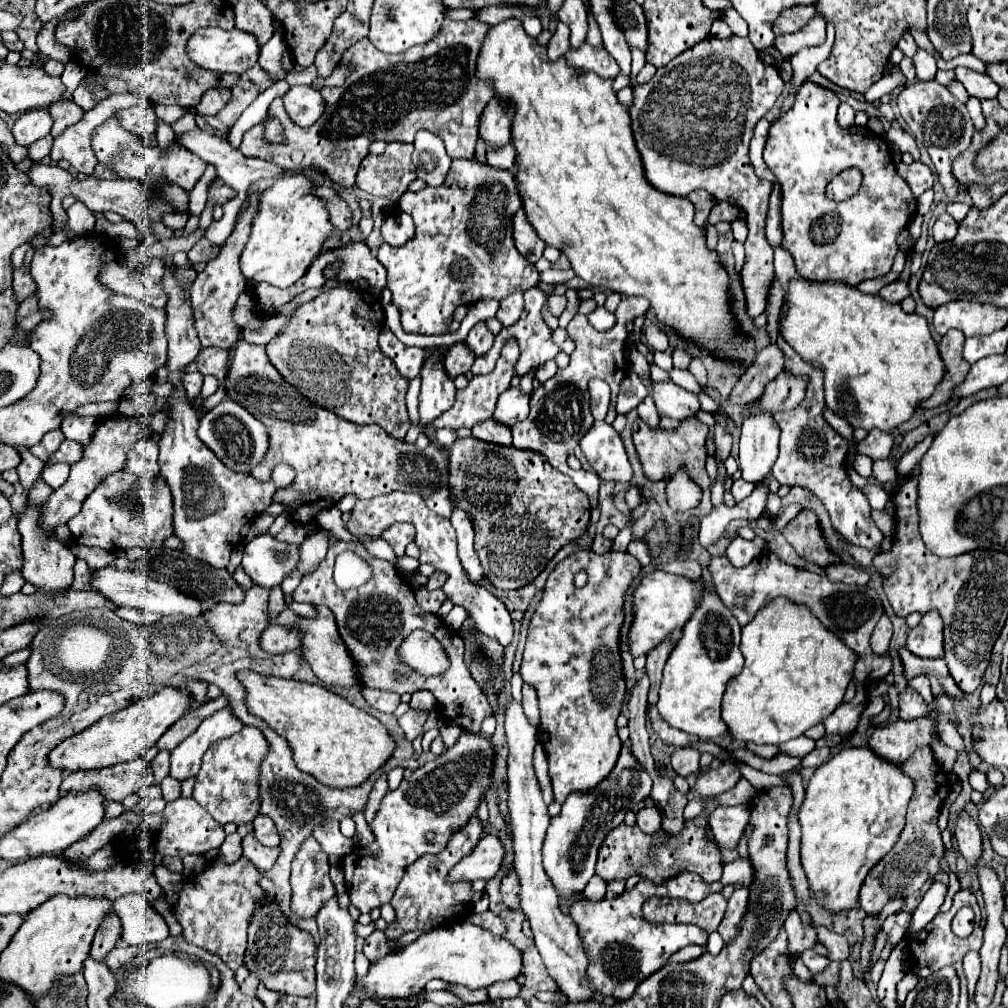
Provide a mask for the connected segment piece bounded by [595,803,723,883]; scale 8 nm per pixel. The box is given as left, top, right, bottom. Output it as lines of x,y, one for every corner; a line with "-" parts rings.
709,803
705,811
691,819
685,821
683,829
675,835
663,833
659,829
655,835
647,835
639,831
637,825
629,827
621,823
619,827
611,829
605,837
605,841
599,847
599,859
597,859
597,869
595,875
599,875
603,881
627,881
631,875
639,875
641,879
649,879
651,883
665,883
667,879
689,871
697,873
705,883
713,883
721,877
721,861
719,861
719,845
707,837
707,825
709,825
709,815
717,809
717,803

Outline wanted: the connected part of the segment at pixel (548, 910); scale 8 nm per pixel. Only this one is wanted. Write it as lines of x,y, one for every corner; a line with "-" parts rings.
509,701
505,707
505,735
509,745
507,757
507,779
509,779
509,811
511,811
511,825
513,825
513,851
515,851
515,871
521,881
521,909
529,919
535,945
545,961
549,975
557,981
559,989
569,997
573,1003
585,1003
593,999
593,989
587,981
587,955
583,951
583,941
579,937
577,923
563,915
557,903
557,891
551,887
547,873
543,871
541,861
541,847
545,839
545,831
549,825
547,805
539,795
539,783
535,783
533,771
533,749
537,745
537,729
527,723
521,703

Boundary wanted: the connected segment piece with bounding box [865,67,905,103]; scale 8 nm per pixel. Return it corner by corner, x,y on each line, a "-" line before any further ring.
893,67
889,75
885,75
883,79
879,79
873,87
869,87
869,89
865,91
865,101
867,101
867,103
873,103
875,99
881,99
885,93
895,91
899,85
901,85
901,87
905,85
905,77
903,77
903,73
901,73
899,67

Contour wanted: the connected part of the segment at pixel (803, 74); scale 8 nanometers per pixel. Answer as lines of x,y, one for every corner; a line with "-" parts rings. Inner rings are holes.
827,21
827,39
825,39
825,43
819,45
819,47
805,47
805,49
797,51
797,53
791,57
795,93
799,91
799,85
801,85
805,79
809,79
811,73
815,73
817,65
829,57
831,47
833,47
833,39
835,39
835,27
833,27
831,21

